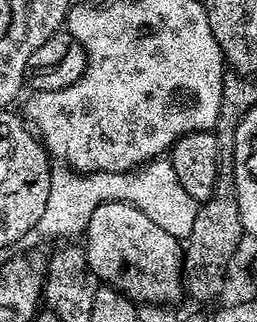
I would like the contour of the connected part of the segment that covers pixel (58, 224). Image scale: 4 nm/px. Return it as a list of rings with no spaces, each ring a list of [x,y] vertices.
[[[161,157],[137,167],[135,171],[74,171],[67,165],[53,166],[50,177],[50,197],[46,201],[46,210],[42,213],[42,221],[38,221],[35,230],[50,238],[59,235],[83,236],[88,230],[88,222],[103,203],[128,203],[134,209],[146,213],[154,225],[166,229],[170,237],[181,241],[190,237],[190,229],[194,229],[194,217],[197,204],[186,189],[178,181],[178,173],[174,173],[171,158]]]

